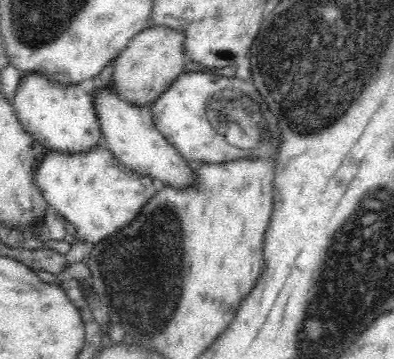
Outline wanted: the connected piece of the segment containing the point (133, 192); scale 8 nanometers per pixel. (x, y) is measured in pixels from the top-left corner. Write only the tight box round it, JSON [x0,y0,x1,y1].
[34,145,158,244]

